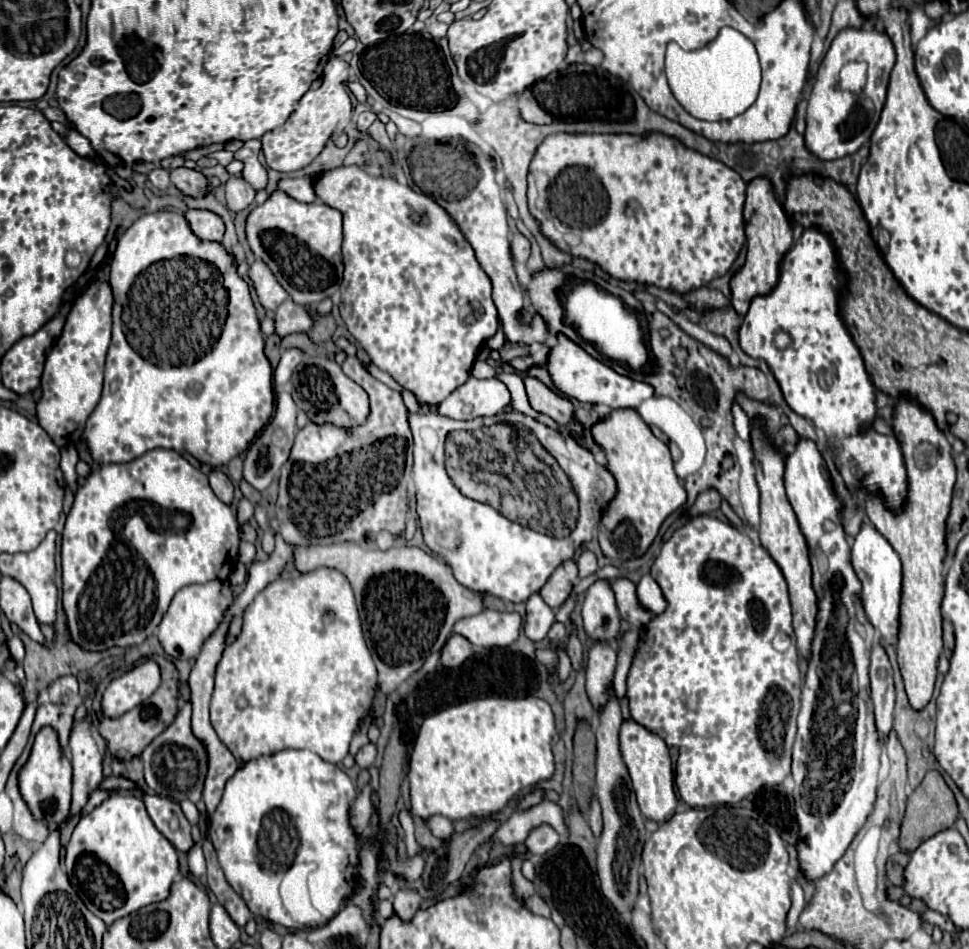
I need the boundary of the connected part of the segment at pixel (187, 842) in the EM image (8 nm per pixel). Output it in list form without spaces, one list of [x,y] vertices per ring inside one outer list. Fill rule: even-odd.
[[[143,793],[143,803],[147,807],[149,817],[153,819],[155,827],[173,843],[177,851],[187,853],[195,841],[191,837],[191,825],[185,819],[177,801]]]

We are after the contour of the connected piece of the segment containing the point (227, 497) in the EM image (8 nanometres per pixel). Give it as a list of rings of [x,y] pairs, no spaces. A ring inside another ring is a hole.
[[[213,469],[213,471],[209,473],[209,483],[211,483],[211,489],[215,491],[215,495],[217,495],[221,501],[231,503],[231,499],[233,499],[233,483],[231,483],[231,479],[229,479],[223,471]]]

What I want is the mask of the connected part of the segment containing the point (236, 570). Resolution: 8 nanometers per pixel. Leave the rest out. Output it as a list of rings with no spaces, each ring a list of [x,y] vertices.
[[[236,563],[228,578],[231,587],[243,584],[247,578],[247,573],[248,569],[244,564]]]

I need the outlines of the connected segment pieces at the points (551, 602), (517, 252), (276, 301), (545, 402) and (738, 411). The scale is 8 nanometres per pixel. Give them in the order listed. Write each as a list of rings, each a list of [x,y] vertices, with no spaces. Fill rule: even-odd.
[[[573,559],[561,563],[561,565],[551,573],[551,577],[547,579],[547,583],[545,583],[543,589],[541,589],[541,595],[543,595],[545,603],[547,603],[551,609],[561,607],[561,603],[569,597],[575,579],[577,579],[577,563],[575,563]]]
[[[519,233],[511,241],[511,257],[513,263],[527,263],[529,259],[529,241]]]
[[[261,261],[251,263],[247,275],[249,275],[249,279],[251,279],[253,287],[255,287],[259,303],[265,309],[273,311],[289,297],[287,291],[277,283],[277,279],[273,279],[273,273],[269,271],[269,267],[265,267],[265,263],[261,263]]]
[[[527,377],[525,379],[525,387],[527,387],[527,397],[529,397],[529,403],[535,411],[543,413],[543,415],[549,415],[555,423],[559,425],[567,425],[573,421],[573,405],[567,397],[555,393],[553,389],[545,387],[541,381],[533,379],[533,377]]]
[[[735,401],[731,407],[731,415],[733,415],[733,423],[735,423],[735,431],[741,439],[749,441],[749,417],[747,413],[741,409],[741,405]]]

